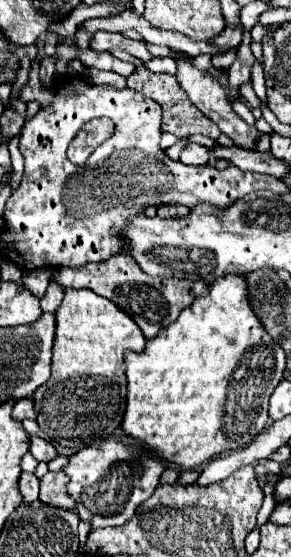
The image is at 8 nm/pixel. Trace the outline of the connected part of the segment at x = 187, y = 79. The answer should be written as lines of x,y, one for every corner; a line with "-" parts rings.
172,49
172,51
174,51
172,57
174,57
174,61
176,61
176,81
178,81
180,87
186,91
188,99
190,99
206,117
210,117
210,119
218,125
218,129
234,141
234,145
238,145
238,147
242,147
242,149
254,149
254,151
260,151
260,153
268,153
268,151
270,151
270,137
268,137
268,135
262,135
258,129
250,127
246,121
242,121
242,119
232,111
230,99
226,97
226,91
222,89
222,85
218,83
218,79
212,77
210,73
206,73
206,71
196,69
184,51
178,51
178,49

